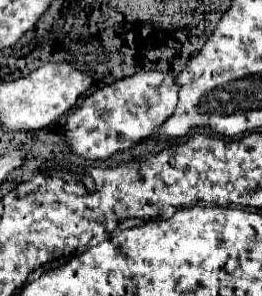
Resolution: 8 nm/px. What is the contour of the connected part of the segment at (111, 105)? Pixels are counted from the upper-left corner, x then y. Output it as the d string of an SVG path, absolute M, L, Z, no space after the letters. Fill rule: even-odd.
M141 70L129 78L121 78L115 80L109 86L103 86L99 90L95 90L91 96L87 96L83 100L83 104L79 108L75 108L67 122L65 122L65 136L67 142L71 144L75 154L81 154L89 160L105 160L111 154L119 152L119 150L127 150L131 148L135 142L149 138L175 110L177 106L177 92L179 92L179 84L175 82L175 74L169 72L159 72L159 70Z

